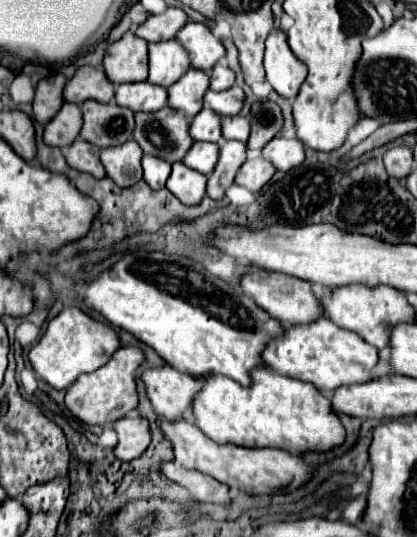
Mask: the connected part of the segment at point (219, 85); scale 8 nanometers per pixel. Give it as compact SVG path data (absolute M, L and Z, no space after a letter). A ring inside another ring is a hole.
M217 62L211 70L211 90L225 90L225 88L231 88L235 84L235 74L229 66L225 66L223 62Z

